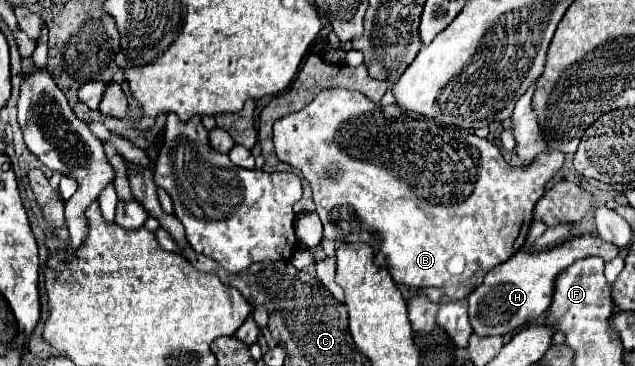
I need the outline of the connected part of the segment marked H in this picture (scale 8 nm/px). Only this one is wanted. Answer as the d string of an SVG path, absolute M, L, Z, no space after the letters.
M587 232L571 239L569 243L557 245L547 251L521 249L509 261L501 263L501 267L489 271L485 281L467 297L469 321L473 331L477 335L505 335L539 319L553 301L553 287L559 273L565 271L571 263L591 255L609 261L619 255L619 247L603 241L597 233Z

